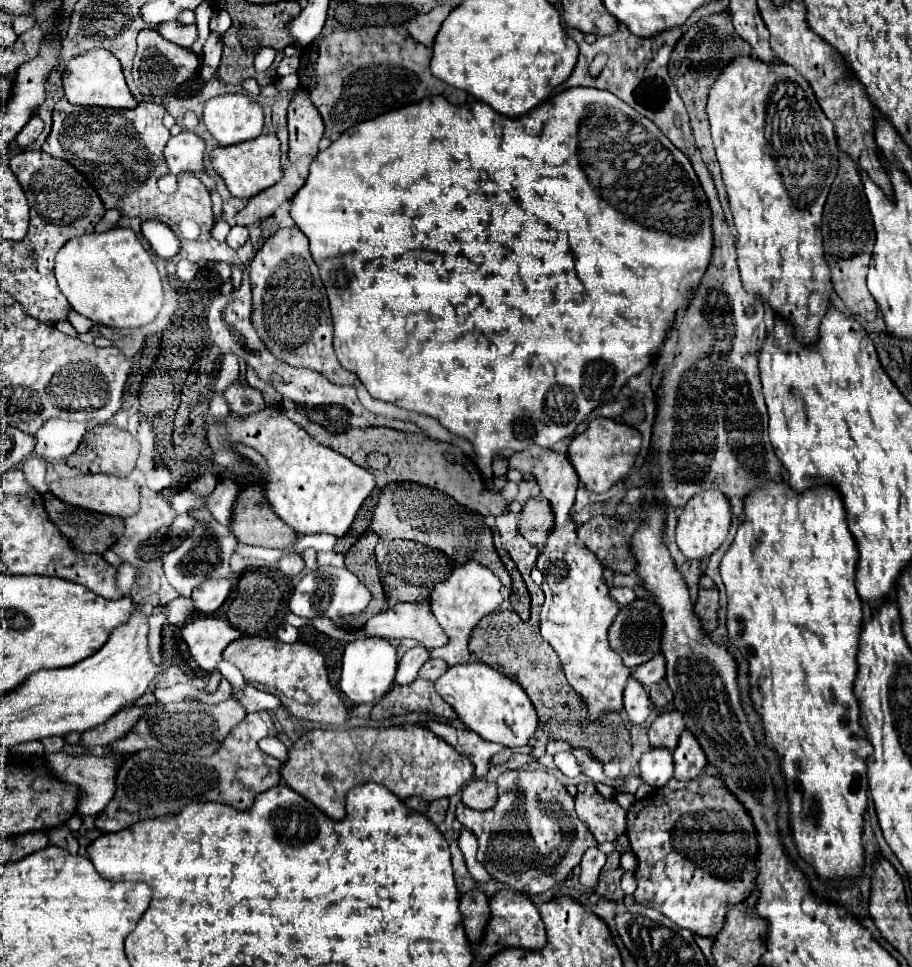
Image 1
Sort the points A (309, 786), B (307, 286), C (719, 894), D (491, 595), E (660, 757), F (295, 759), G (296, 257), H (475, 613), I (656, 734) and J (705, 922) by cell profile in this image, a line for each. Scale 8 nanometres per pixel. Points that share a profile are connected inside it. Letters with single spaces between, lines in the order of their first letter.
A F
B G
C J
D H
E
I

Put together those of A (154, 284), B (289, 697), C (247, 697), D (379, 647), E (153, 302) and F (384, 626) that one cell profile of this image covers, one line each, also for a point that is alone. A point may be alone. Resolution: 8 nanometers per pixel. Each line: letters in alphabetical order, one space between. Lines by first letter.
A E
B
C
D
F

